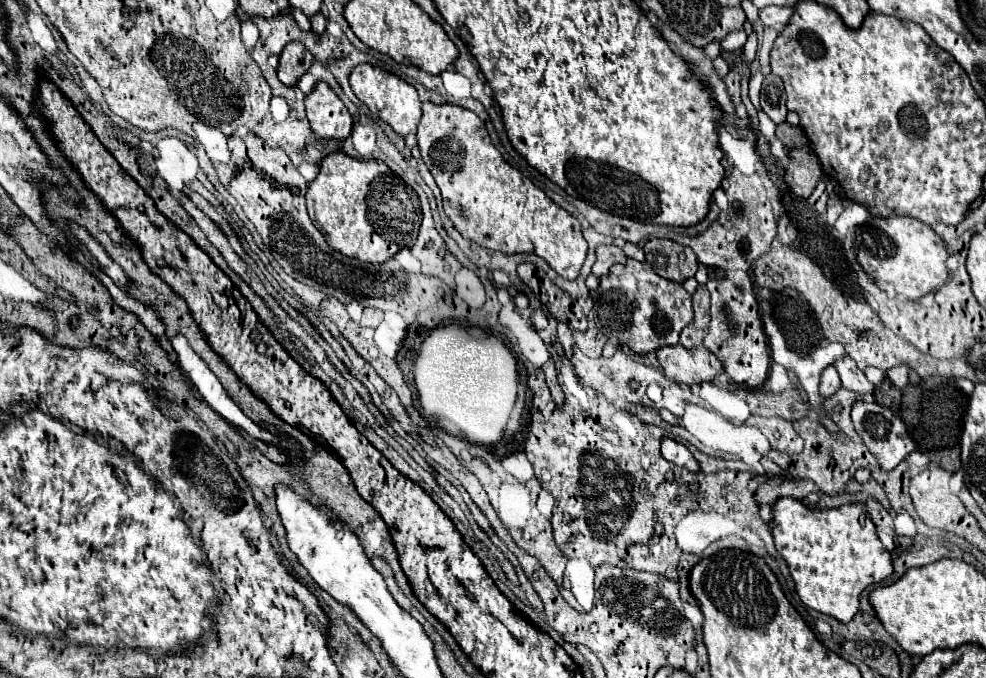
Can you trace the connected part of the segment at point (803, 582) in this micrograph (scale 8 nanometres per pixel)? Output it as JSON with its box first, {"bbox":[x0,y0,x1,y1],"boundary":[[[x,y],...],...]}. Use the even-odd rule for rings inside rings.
{"bbox":[771,498,893,622],"boundary":[[[779,498],[773,504],[771,524],[775,548],[789,566],[801,602],[841,622],[849,622],[855,616],[859,596],[867,586],[885,580],[893,572],[891,556],[879,542],[863,504],[815,510],[795,498]]]}

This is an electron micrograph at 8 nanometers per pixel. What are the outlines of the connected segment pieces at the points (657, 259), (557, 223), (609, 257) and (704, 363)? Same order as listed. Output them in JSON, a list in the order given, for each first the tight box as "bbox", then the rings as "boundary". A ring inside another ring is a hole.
[{"bbox":[645,238,697,282],"boundary":[[[653,238],[645,246],[645,260],[657,274],[673,282],[685,282],[697,272],[697,256],[689,246],[681,246],[673,240]]]},{"bbox":[417,104,587,280],"boundary":[[[423,104],[423,116],[417,130],[417,146],[421,150],[421,158],[429,172],[433,174],[441,196],[443,210],[447,218],[453,222],[455,230],[465,238],[483,248],[505,252],[505,254],[537,254],[543,258],[561,278],[575,280],[579,276],[581,264],[587,254],[587,242],[583,240],[581,226],[577,218],[557,206],[541,188],[537,188],[529,178],[525,178],[519,170],[511,168],[499,150],[493,146],[483,122],[471,110],[465,110],[455,104]]]},{"bbox":[591,244,627,278],"boundary":[[[605,244],[597,246],[595,256],[597,256],[597,260],[593,264],[591,274],[597,276],[597,278],[603,278],[613,264],[623,264],[627,260],[625,252],[621,248],[617,248],[617,246],[613,246],[613,244],[611,246],[605,246]]]},{"bbox":[657,344,723,384],"boundary":[[[681,344],[659,348],[657,362],[663,376],[677,384],[711,382],[723,372],[723,364],[707,348],[687,350]]]}]

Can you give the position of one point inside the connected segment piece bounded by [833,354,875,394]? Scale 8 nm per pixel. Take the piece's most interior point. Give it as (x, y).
(852, 378)

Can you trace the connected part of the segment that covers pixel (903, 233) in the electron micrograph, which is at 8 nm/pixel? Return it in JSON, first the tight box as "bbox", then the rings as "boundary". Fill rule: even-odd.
{"bbox":[855,216,949,300],"boundary":[[[871,216],[855,230],[857,262],[877,284],[891,284],[899,294],[917,300],[947,280],[945,260],[949,258],[945,242],[925,222],[909,216]]]}

